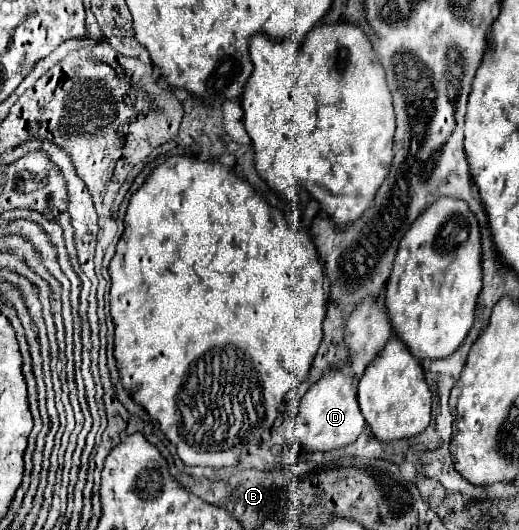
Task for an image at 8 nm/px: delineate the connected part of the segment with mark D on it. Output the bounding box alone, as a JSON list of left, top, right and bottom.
[297,370,365,452]

